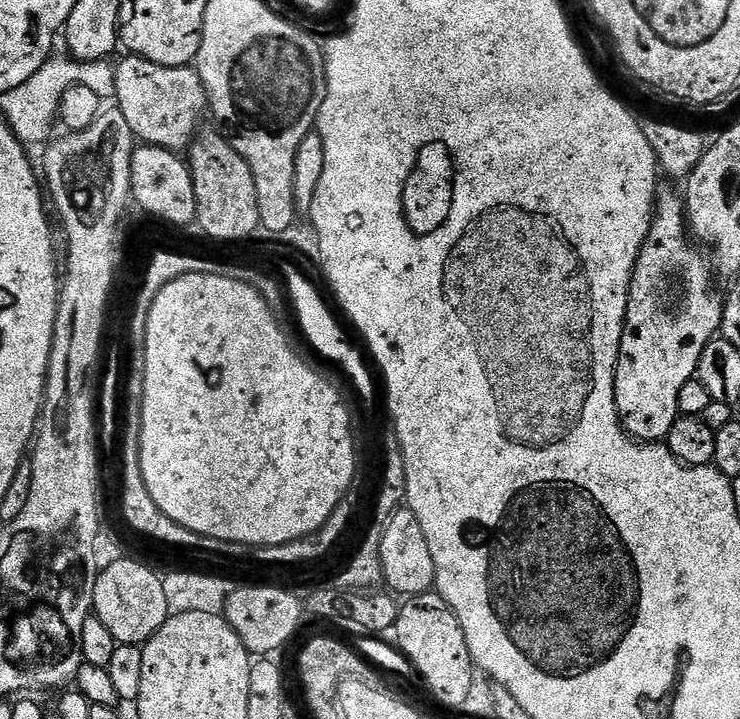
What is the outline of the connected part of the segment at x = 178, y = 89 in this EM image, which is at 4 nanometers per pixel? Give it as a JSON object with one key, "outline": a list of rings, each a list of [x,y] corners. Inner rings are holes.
{"outline":[[[128,54],[125,57],[121,64],[115,65],[114,104],[120,107],[120,119],[130,126],[137,141],[168,148],[177,154],[183,153],[197,135],[204,112],[206,116],[209,111],[208,95],[202,78],[192,66],[158,66],[141,56]]]}

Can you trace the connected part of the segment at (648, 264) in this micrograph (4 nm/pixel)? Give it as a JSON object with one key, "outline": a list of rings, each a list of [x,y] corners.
{"outline":[[[661,191],[656,197],[650,234],[632,271],[624,333],[616,363],[616,409],[620,422],[632,439],[641,442],[667,441],[670,426],[674,426],[680,416],[678,394],[682,386],[695,377],[702,350],[717,339],[724,322],[724,296],[712,288],[713,265],[699,252],[699,247],[688,248],[688,240],[690,229],[681,193]]]}

